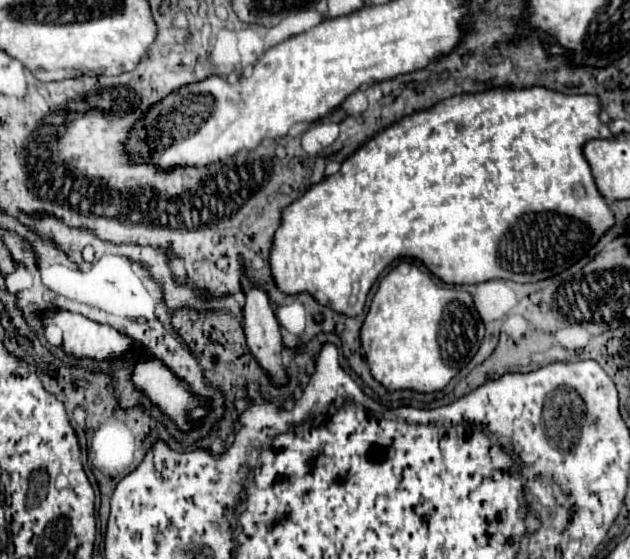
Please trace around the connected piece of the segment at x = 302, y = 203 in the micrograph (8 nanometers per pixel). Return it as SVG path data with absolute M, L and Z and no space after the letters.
M543 86L525 88L525 90L511 90L511 88L497 88L487 90L483 94L463 94L449 100L435 104L429 110L415 112L411 116L401 118L397 124L385 128L383 132L375 134L367 140L353 156L349 156L337 176L327 176L325 180L313 184L299 200L291 202L283 208L281 222L273 234L271 252L269 252L269 266L275 286L283 294L301 294L307 292L319 302L321 306L329 306L331 310L357 316L363 312L367 294L379 274L401 258L415 258L421 260L429 272L433 272L439 280L447 284L481 284L493 278L505 278L513 282L539 282L545 278L553 278L559 272L573 266L579 258L583 258L589 248L613 226L613 212L609 204L599 194L595 180L591 176L591 168L583 156L583 144L593 138L611 138L607 124L599 118L599 100L597 96L567 96L561 92L547 90Z

